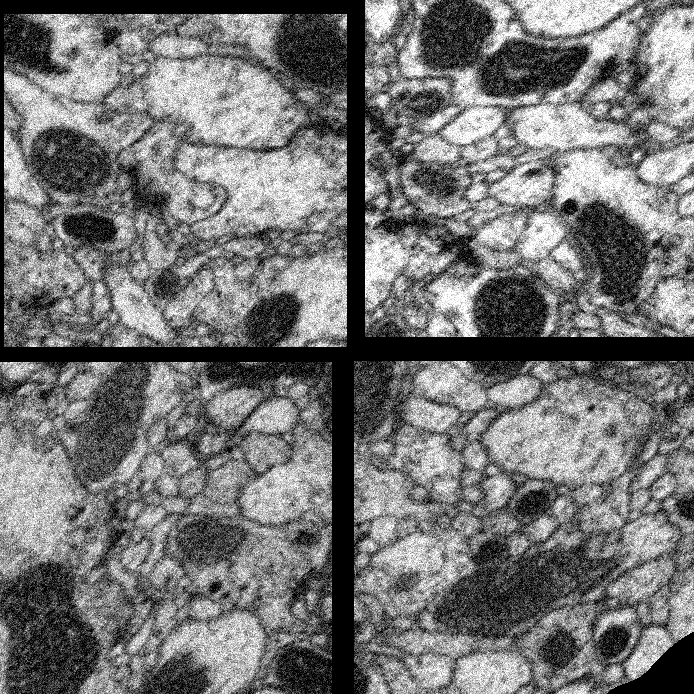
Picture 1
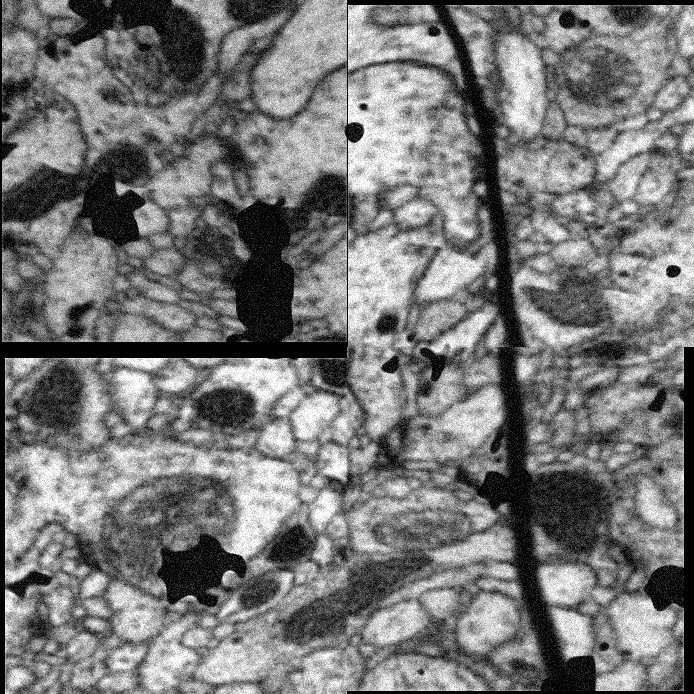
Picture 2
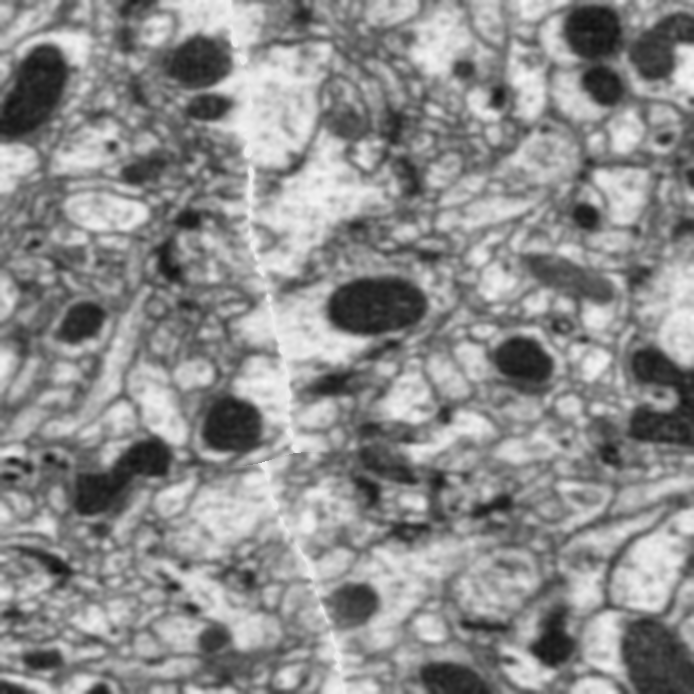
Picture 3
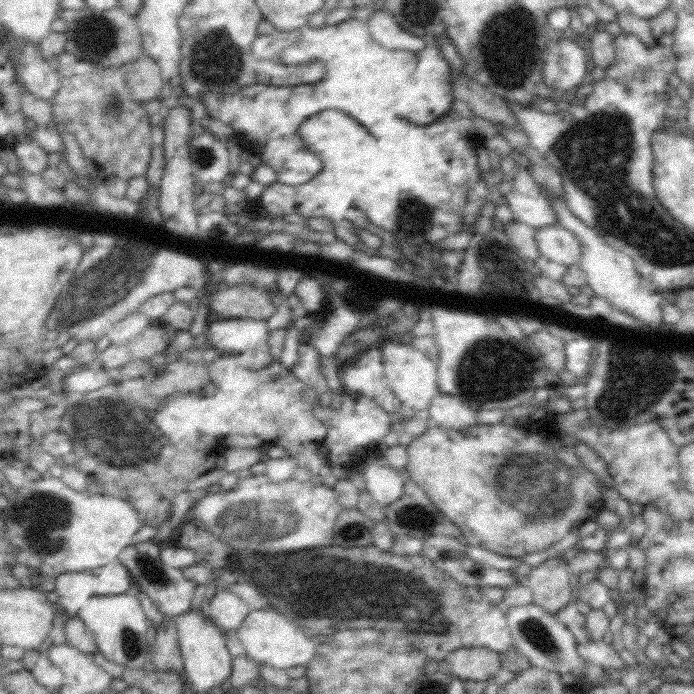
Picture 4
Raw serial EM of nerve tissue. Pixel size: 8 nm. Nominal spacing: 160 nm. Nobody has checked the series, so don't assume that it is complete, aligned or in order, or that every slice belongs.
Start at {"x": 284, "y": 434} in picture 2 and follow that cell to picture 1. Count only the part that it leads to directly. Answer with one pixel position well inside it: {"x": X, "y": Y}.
{"x": 521, "y": 391}

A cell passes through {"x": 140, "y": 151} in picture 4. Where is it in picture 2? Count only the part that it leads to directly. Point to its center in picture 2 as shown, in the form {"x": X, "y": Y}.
{"x": 611, "y": 78}

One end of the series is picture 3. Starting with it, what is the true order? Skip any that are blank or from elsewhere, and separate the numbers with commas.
3, 1, 4, 2

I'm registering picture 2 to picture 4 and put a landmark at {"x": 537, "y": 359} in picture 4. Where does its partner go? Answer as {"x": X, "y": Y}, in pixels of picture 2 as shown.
{"x": 182, "y": 398}

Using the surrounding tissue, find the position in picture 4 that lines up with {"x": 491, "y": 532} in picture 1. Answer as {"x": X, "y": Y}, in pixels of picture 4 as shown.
{"x": 366, "y": 524}

